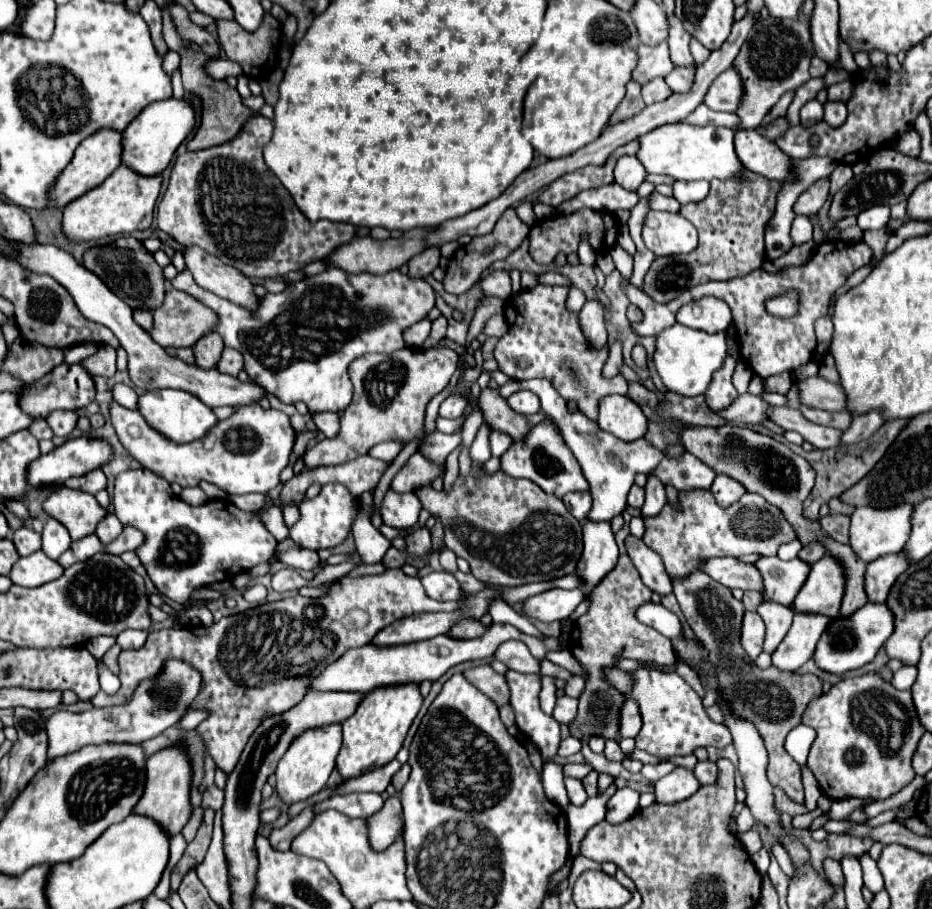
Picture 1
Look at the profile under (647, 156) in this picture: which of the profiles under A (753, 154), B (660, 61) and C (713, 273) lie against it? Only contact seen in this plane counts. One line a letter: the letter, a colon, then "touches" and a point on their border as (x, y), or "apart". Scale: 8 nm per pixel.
A: touches (736, 152)
B: apart
C: touches (725, 179)

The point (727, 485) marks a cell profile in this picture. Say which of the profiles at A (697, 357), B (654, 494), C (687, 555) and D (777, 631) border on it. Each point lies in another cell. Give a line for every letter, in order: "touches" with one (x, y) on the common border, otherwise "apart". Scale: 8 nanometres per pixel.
A: apart
B: apart
C: touches (729, 505)
D: apart

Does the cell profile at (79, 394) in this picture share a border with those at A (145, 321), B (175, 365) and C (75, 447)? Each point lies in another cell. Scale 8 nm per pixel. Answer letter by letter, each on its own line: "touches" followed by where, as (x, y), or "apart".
A: apart
B: apart
C: apart

